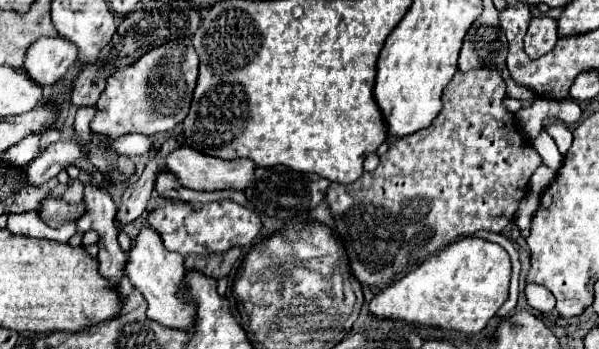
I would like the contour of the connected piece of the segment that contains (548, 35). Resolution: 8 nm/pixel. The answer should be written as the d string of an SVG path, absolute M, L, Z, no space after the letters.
M533 17L525 35L525 53L529 57L541 57L549 53L559 39L557 19L553 17Z

